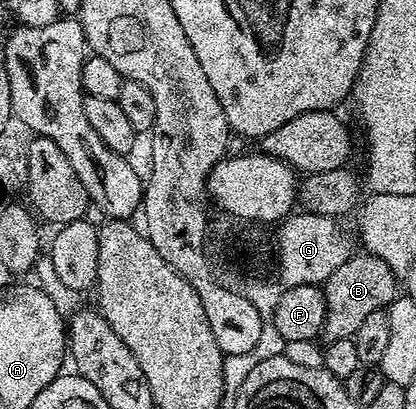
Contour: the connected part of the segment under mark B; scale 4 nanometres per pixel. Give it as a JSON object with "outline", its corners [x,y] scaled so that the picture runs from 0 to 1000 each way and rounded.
{"outline":[[[853,621],[815,660],[805,660],[781,682],[776,697],[781,716],[781,804],[776,822],[784,834],[815,826],[849,829],[853,807],[863,807],[868,790],[901,768],[901,758],[933,753],[935,741],[959,721],[959,675],[921,641],[921,631],[901,631],[885,621]]]}

